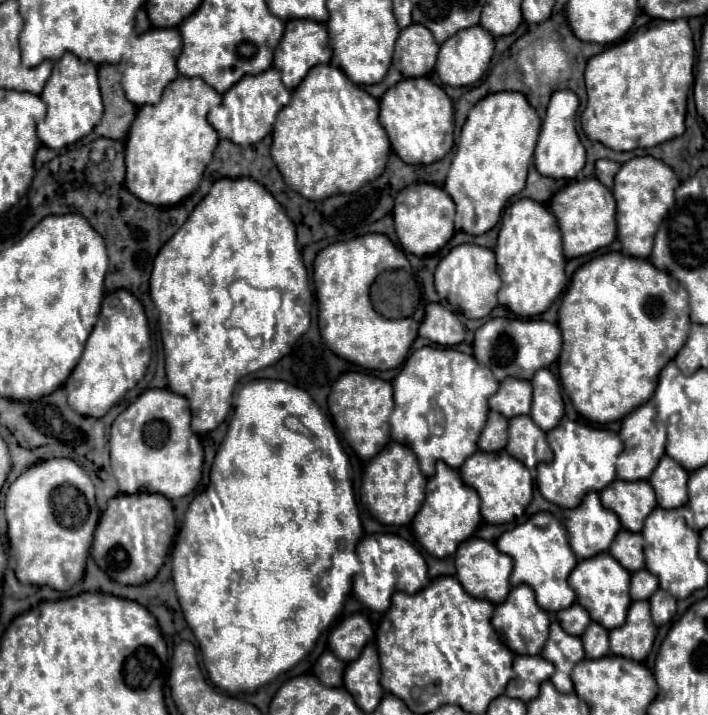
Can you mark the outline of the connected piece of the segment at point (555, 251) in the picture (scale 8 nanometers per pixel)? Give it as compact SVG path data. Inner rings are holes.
M521 198L503 212L495 256L501 276L499 304L517 316L531 318L543 314L567 284L561 232L555 216L545 204L531 198Z

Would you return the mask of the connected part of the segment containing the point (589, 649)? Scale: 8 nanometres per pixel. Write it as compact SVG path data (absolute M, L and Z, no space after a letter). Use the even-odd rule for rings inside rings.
M591 622L585 634L581 636L581 642L585 646L585 656L587 658L603 658L609 654L609 638L607 630L599 626L597 622Z

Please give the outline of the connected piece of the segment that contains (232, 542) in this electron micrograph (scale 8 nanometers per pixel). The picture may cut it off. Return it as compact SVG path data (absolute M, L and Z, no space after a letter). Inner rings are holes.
M273 379L253 380L247 382L239 390L233 404L233 418L229 422L227 436L223 438L223 442L217 450L213 468L211 468L211 484L217 490L219 498L221 498L221 492L225 492L225 500L221 498L221 502L223 502L229 522L221 524L219 520L213 520L213 504L209 502L207 494L195 496L193 502L189 504L189 508L185 510L185 518L183 518L179 536L177 536L171 552L172 579L175 582L175 592L177 592L181 610L185 614L189 628L193 630L193 634L199 642L199 650L203 656L203 663L207 668L209 679L217 688L231 692L231 694L257 692L261 686L269 684L279 674L293 668L301 658L305 658L311 652L311 648L315 646L319 634L339 618L345 598L351 590L351 578L359 572L359 558L355 554L355 546L363 536L361 518L359 518L359 510L357 510L357 502L355 502L355 494L353 494L353 484L351 484L351 478L347 476L347 466L349 466L347 454L341 448L341 442L335 434L331 420L321 412L321 408L313 402L313 398L305 390L301 390L289 382Z

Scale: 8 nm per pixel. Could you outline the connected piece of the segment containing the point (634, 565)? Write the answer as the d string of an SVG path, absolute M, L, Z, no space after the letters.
M621 530L615 536L615 542L611 544L609 554L625 568L625 570L641 570L645 568L643 562L643 536L637 532Z

